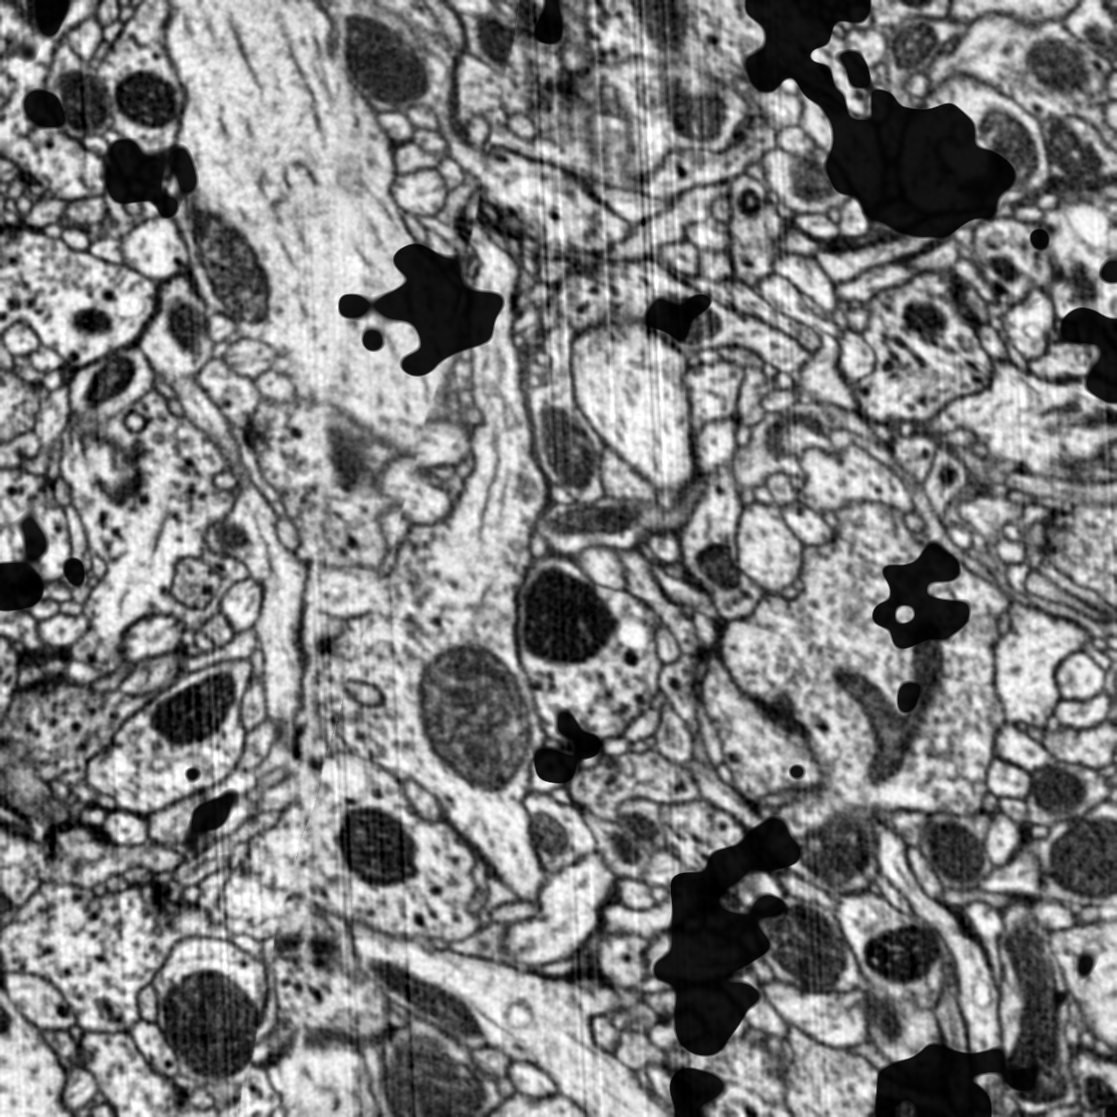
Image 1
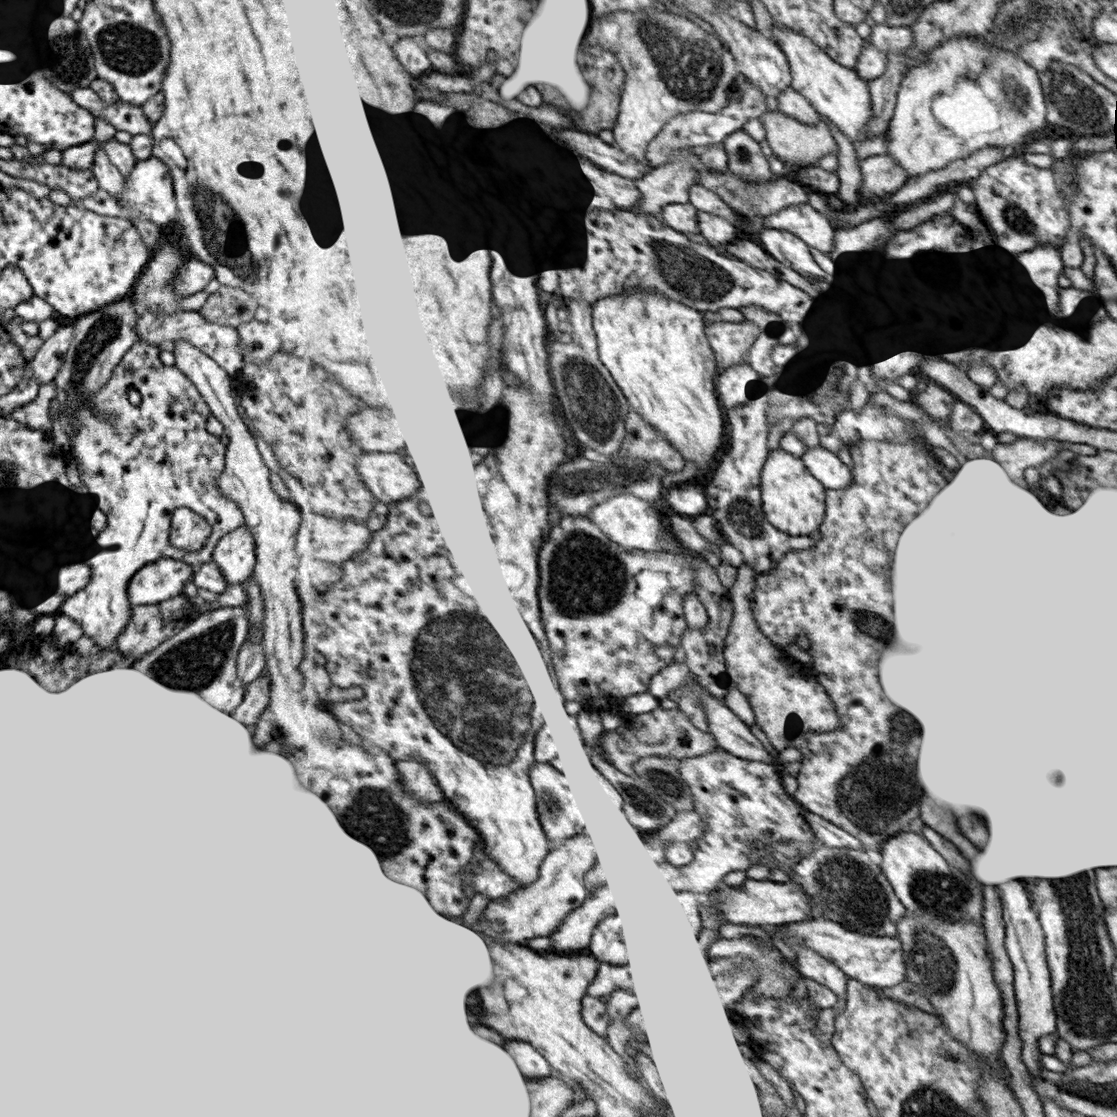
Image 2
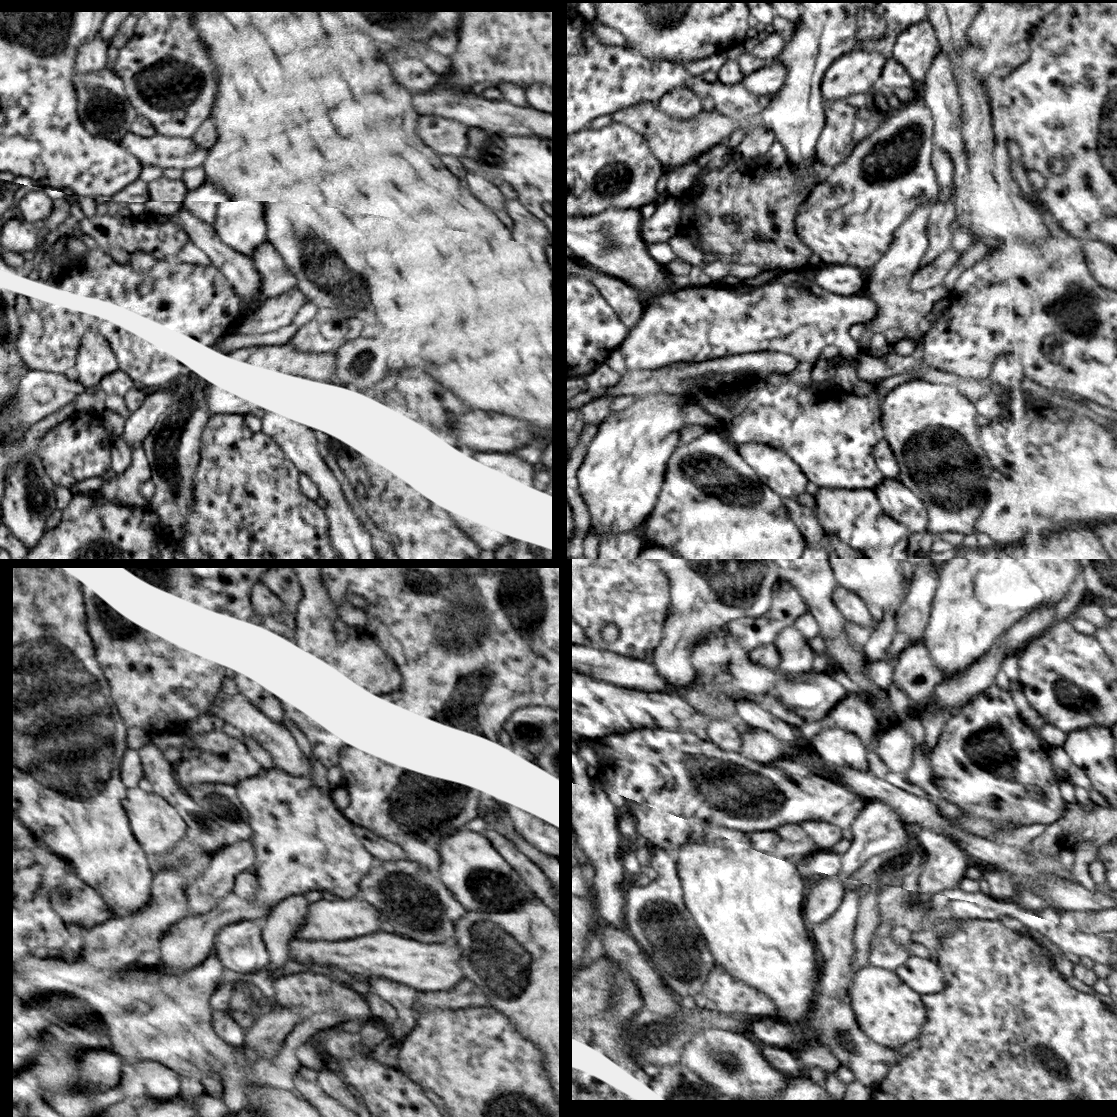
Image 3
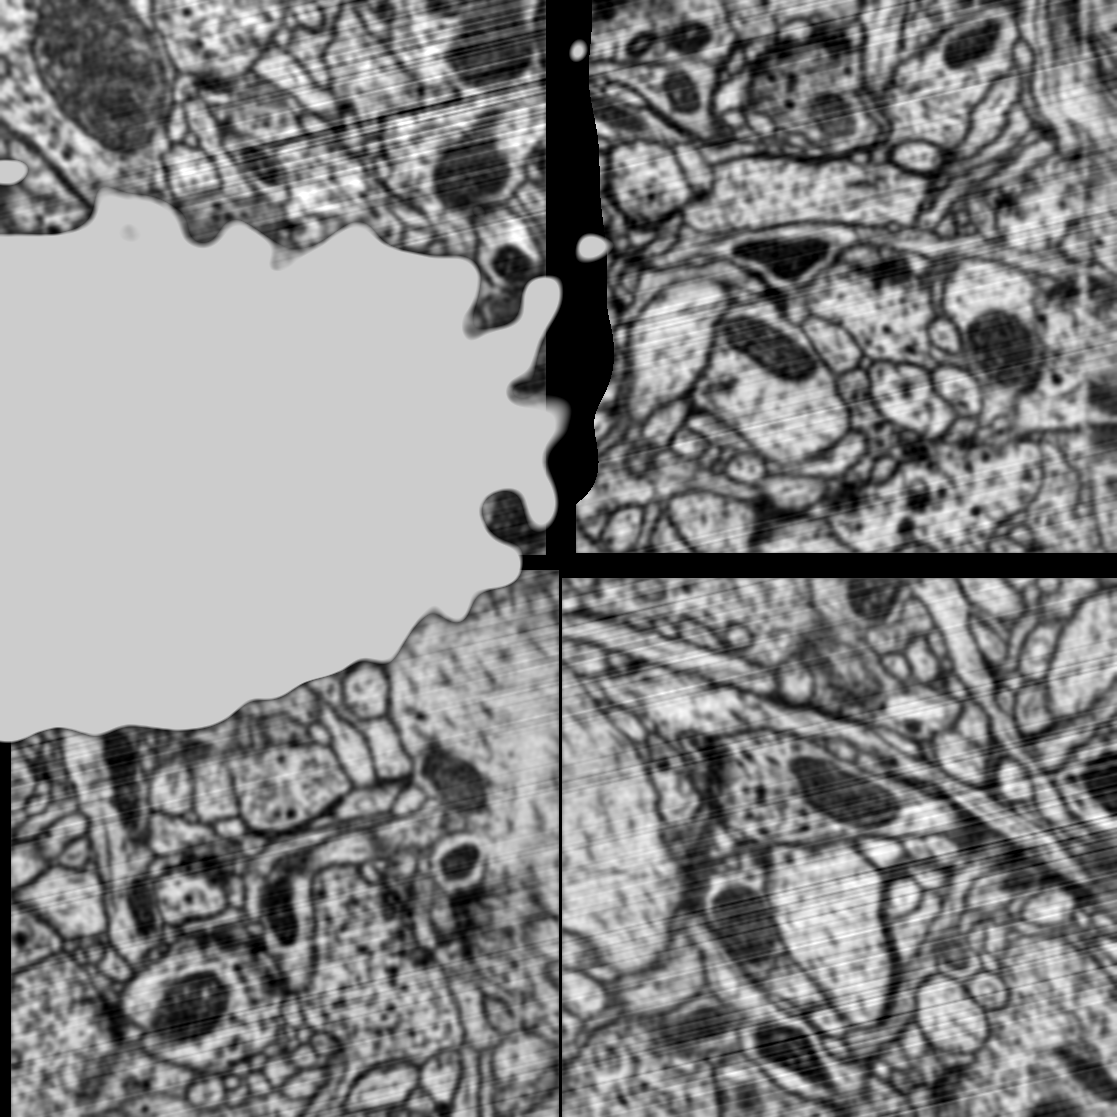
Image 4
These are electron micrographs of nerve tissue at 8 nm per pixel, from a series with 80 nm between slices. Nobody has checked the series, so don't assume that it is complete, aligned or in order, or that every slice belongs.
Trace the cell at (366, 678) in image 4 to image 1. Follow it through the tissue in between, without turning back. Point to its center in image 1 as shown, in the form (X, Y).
(155, 249)

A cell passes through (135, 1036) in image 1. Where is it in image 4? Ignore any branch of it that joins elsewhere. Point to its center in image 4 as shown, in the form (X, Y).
(959, 388)

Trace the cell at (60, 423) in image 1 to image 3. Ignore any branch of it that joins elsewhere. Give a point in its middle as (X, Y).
(137, 426)

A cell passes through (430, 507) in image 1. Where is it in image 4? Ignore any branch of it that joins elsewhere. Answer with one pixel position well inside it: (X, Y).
(585, 996)

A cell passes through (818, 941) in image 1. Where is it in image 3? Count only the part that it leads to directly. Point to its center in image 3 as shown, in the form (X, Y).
(415, 903)

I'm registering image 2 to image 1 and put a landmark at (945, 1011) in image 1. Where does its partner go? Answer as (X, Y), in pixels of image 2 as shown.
(990, 953)

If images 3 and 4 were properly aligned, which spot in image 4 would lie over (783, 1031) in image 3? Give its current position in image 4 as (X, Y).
(849, 1026)

